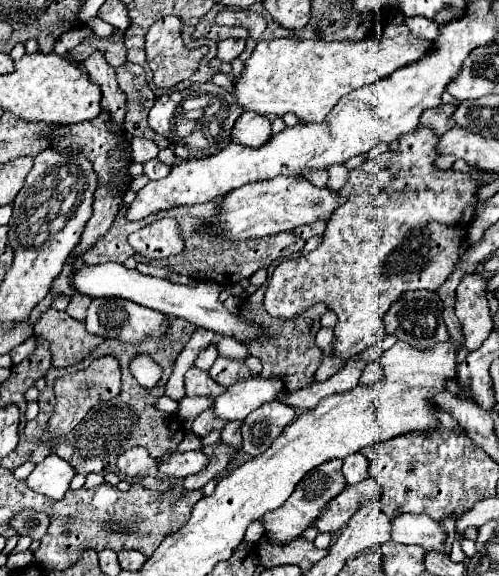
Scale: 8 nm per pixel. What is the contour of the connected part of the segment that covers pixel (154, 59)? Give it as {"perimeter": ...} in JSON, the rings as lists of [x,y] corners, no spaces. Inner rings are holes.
{"perimeter":[[[163,17],[161,21],[157,21],[147,37],[145,37],[145,51],[147,51],[147,61],[149,67],[153,69],[153,81],[157,87],[171,87],[187,77],[191,77],[191,73],[197,71],[199,59],[205,57],[205,45],[197,47],[197,49],[189,49],[183,43],[183,33],[181,33],[181,19],[179,17]]]}

